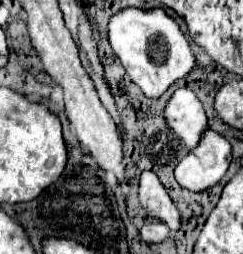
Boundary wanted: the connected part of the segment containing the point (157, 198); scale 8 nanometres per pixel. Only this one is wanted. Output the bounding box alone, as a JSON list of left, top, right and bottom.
[139,170,181,232]

